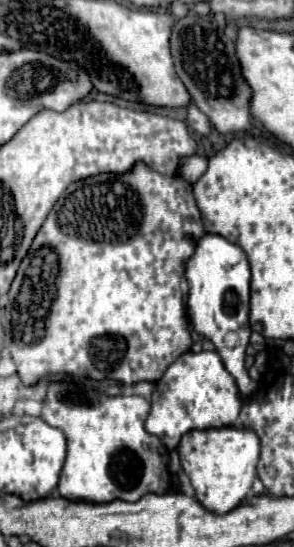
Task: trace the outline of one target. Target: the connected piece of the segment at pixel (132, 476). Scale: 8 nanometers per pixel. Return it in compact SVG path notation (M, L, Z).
M75 379L51 381L47 385L47 395L43 401L41 419L49 425L61 429L67 437L67 459L59 475L57 491L61 497L109 503L115 499L137 501L147 493L167 493L171 487L169 473L169 451L161 445L161 441L149 435L143 427L143 421L149 413L149 401L139 395L117 395L109 397L105 393L95 393L95 389L87 389L79 385Z

